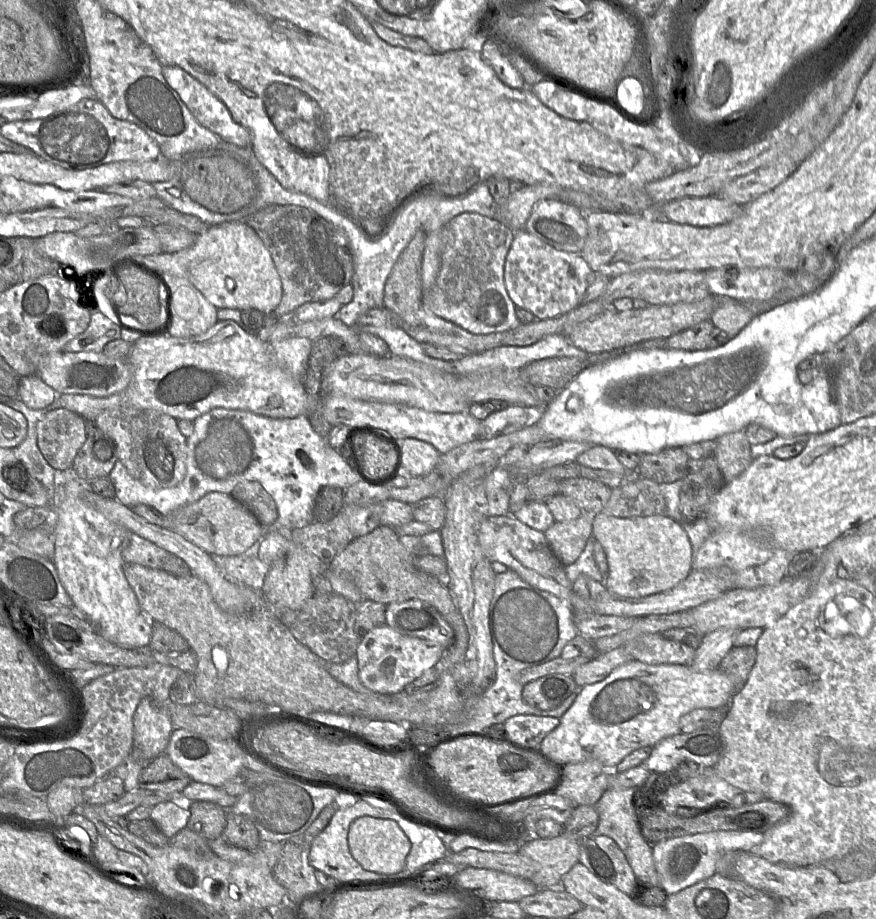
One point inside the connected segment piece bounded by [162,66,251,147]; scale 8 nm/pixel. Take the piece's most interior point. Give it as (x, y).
(209, 111)

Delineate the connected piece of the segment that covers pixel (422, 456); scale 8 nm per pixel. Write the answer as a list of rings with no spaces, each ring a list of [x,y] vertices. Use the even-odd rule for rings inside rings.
[[[397,439],[400,458],[399,475],[420,477],[429,474],[438,463],[440,453],[429,443],[415,439]]]

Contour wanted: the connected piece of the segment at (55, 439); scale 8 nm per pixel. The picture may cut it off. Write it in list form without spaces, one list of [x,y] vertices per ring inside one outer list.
[[[65,408],[49,411],[37,423],[38,448],[56,470],[72,467],[86,438],[85,419]]]

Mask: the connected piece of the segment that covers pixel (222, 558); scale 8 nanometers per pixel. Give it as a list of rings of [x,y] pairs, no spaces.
[[[261,537],[238,555],[210,554],[215,565],[228,579],[261,591],[270,565],[259,557]]]

